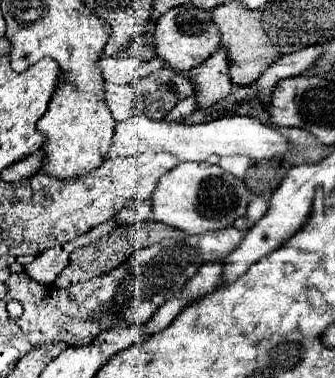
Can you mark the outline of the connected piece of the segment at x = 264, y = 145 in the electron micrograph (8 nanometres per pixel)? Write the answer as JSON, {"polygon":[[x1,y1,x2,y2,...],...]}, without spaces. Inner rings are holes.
{"polygon":[[137,115,115,125,115,137,111,139,107,157,129,157,147,151,163,151,173,153,179,157,179,161,207,161,209,155,247,155,251,159,271,159,281,155,287,145,289,139,279,135,275,127,263,125,253,117,221,117,201,125,185,125,181,121,151,121,145,115]]}

